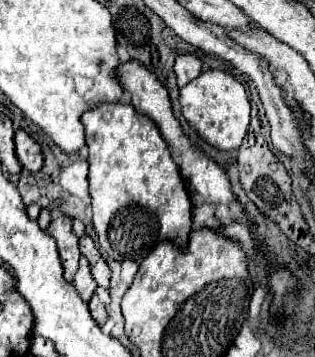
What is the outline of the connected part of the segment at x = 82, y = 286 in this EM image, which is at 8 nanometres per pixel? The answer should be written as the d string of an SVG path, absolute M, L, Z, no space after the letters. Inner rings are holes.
M81 256L81 260L79 260L79 270L77 270L77 274L75 274L73 286L75 286L75 290L79 292L79 296L81 296L83 302L89 302L91 294L93 294L95 288L97 288L95 280L93 280L93 276L91 276L91 270L89 270L89 262L87 262L85 256Z

